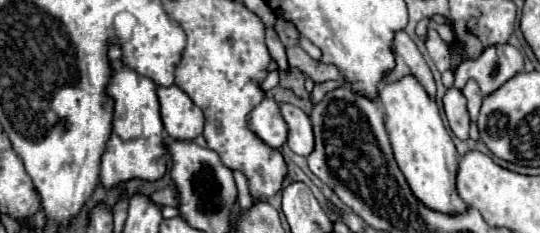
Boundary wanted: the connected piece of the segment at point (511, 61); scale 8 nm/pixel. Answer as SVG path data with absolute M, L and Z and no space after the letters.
M496 44L486 48L478 60L464 60L456 70L456 78L474 78L482 94L488 96L522 70L522 54L510 44Z

